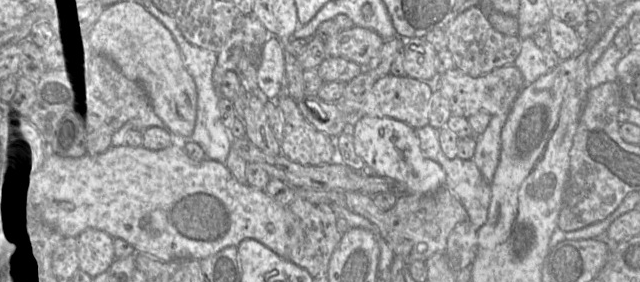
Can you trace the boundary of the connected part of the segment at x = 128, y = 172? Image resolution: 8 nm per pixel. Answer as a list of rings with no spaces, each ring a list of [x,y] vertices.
[[[180,142],[159,150],[147,149],[142,145],[138,147],[111,146],[103,153],[93,156],[85,155],[79,158],[65,158],[52,154],[43,167],[30,177],[30,182],[36,190],[38,204],[43,217],[64,237],[78,237],[86,229],[98,229],[105,231],[113,238],[118,237],[127,241],[135,248],[137,253],[145,253],[162,261],[178,259],[201,260],[218,253],[226,247],[238,246],[244,239],[255,239],[280,257],[284,259],[286,257],[288,230],[290,230],[288,205],[283,206],[277,203],[264,190],[255,189],[247,183],[239,182],[224,163],[209,158],[202,160],[192,159],[183,150]]]

